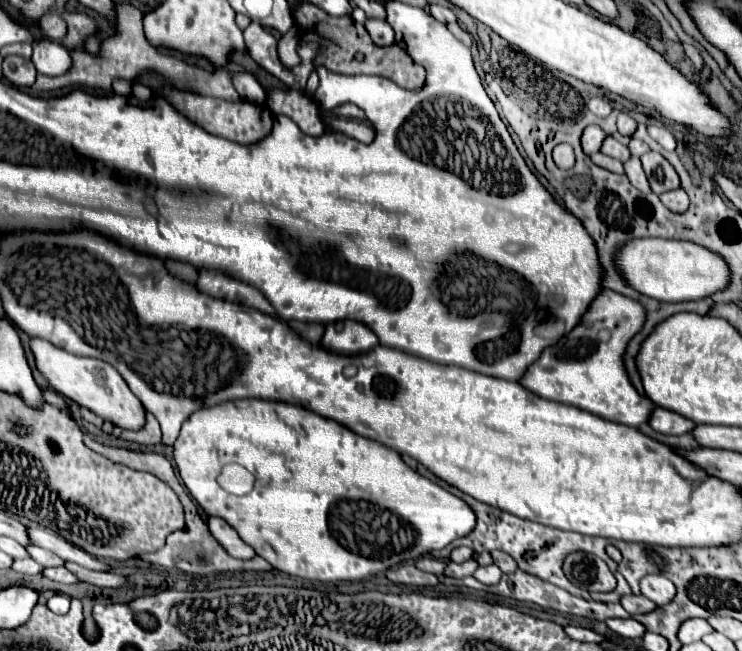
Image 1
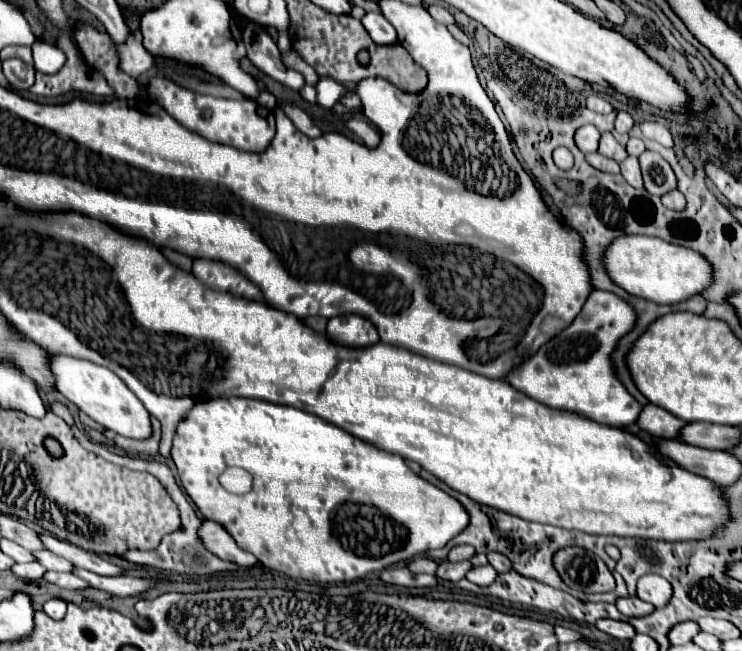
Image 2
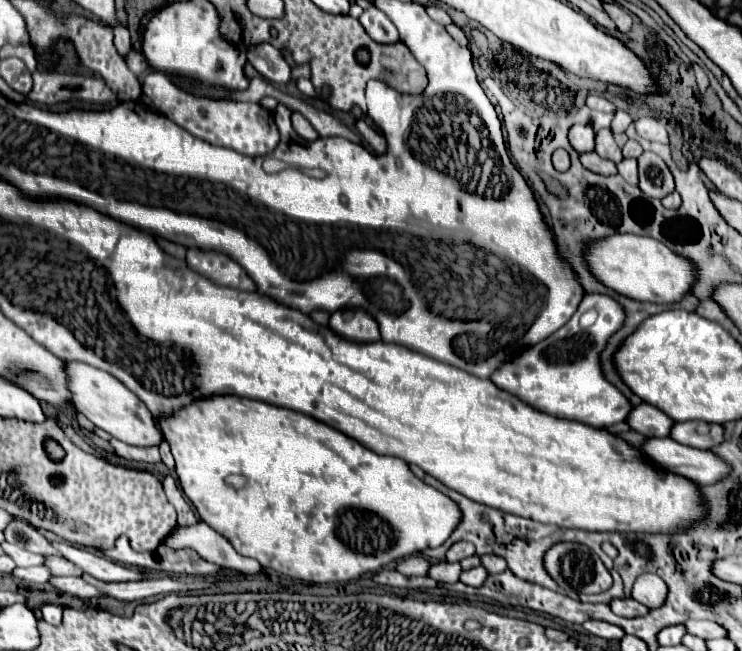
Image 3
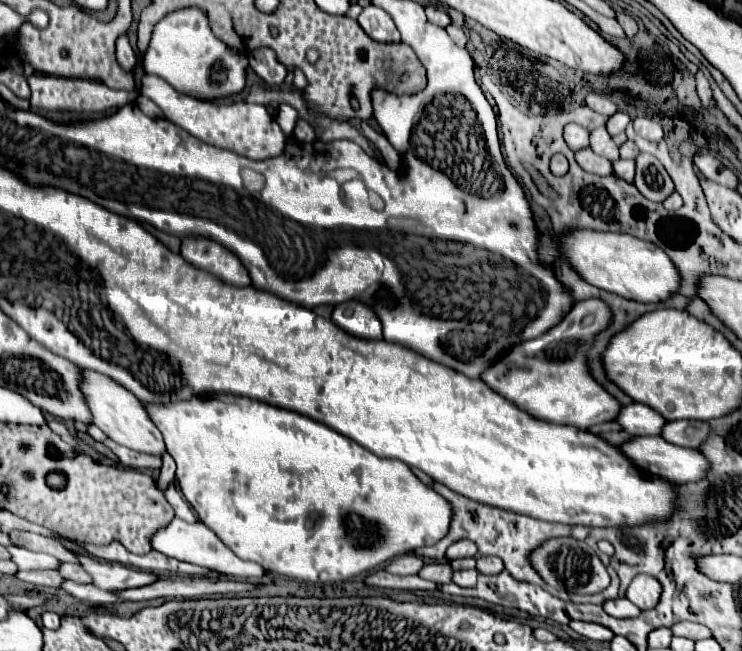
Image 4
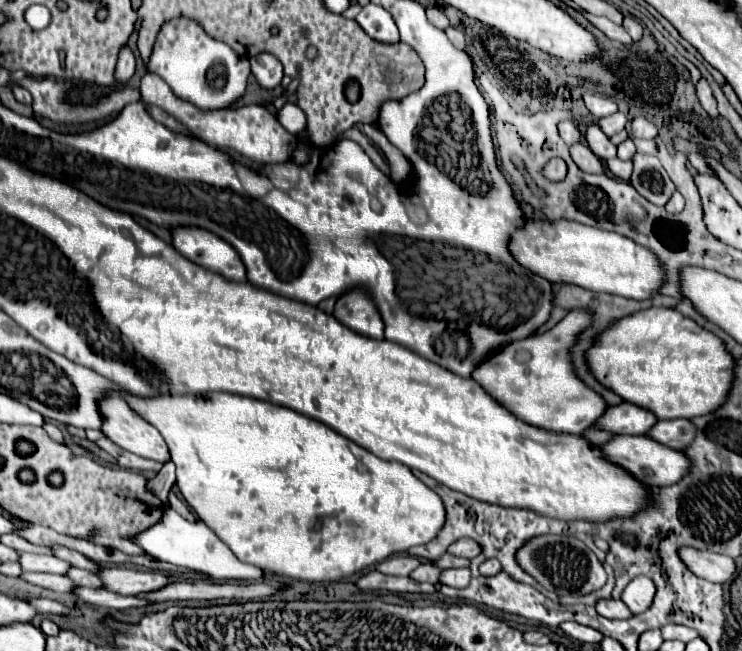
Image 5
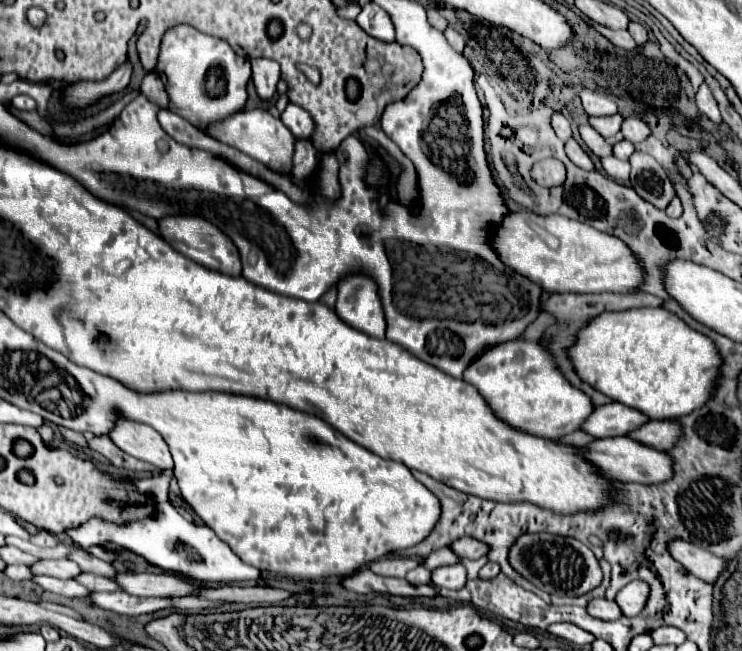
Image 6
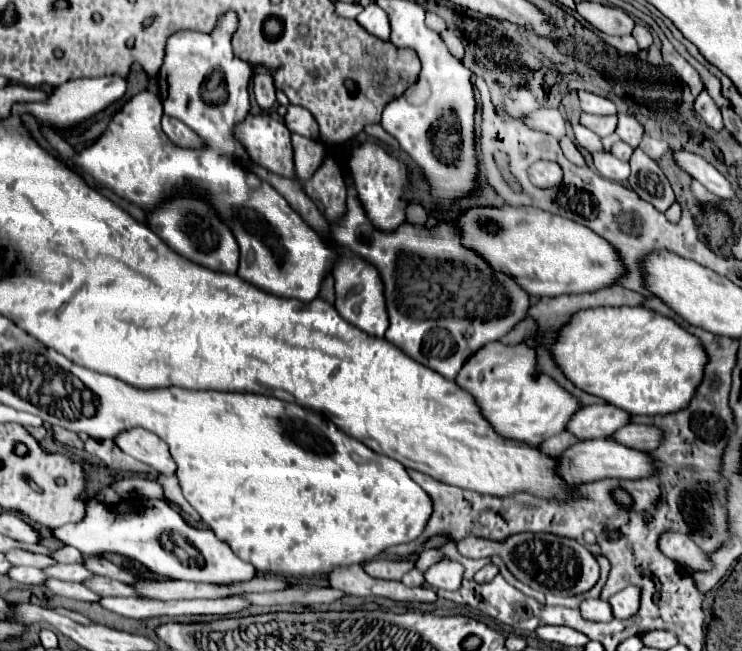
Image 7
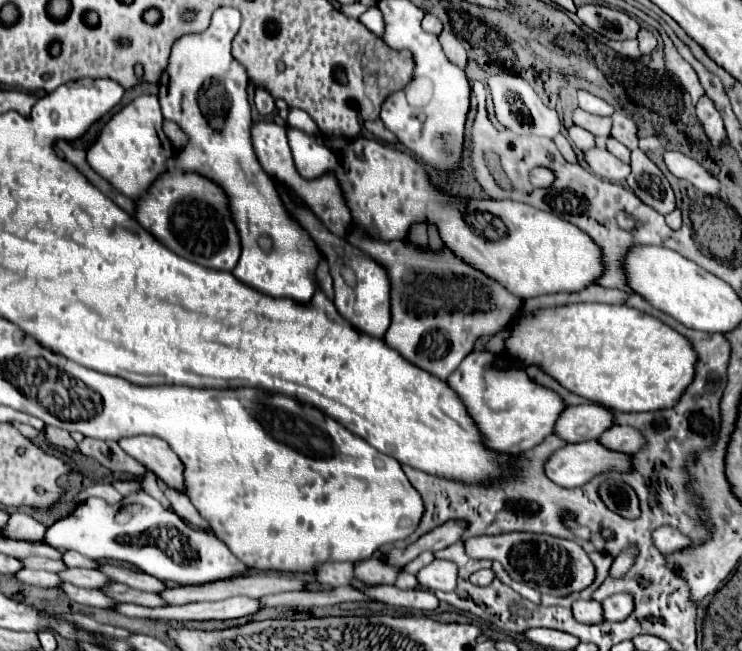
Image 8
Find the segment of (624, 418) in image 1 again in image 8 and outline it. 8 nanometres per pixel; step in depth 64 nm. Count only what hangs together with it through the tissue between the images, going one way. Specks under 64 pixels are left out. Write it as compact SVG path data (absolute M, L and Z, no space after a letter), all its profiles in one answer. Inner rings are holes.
M486 350L470 352L446 382L468 406L468 412L480 426L480 432L486 436L488 446L500 452L522 454L534 448L546 436L554 434L556 420L566 408L564 398L558 392L530 380L524 366L498 368L496 356Z

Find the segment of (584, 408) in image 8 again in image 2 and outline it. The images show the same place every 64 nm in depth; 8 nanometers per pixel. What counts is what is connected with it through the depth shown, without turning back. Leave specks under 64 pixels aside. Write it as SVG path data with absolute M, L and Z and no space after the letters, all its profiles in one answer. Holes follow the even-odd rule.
M646 404L644 412L638 418L638 426L654 436L662 436L662 438L678 438L680 430L686 426L688 422L672 416L670 412L666 412L664 408L658 408L654 404Z

